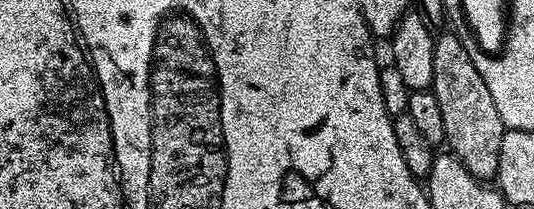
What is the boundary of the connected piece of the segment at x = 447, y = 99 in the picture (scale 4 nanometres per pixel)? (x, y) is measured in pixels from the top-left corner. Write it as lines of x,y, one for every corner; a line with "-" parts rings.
446,30
443,36
435,39
432,66
432,90
436,94
436,102
440,102
449,151
476,179
493,181
500,166
500,142
504,131
500,110
496,110
496,102
492,102
488,86
484,78
480,78
480,70
476,70
472,58
468,58
468,50
464,50
460,38
453,31

